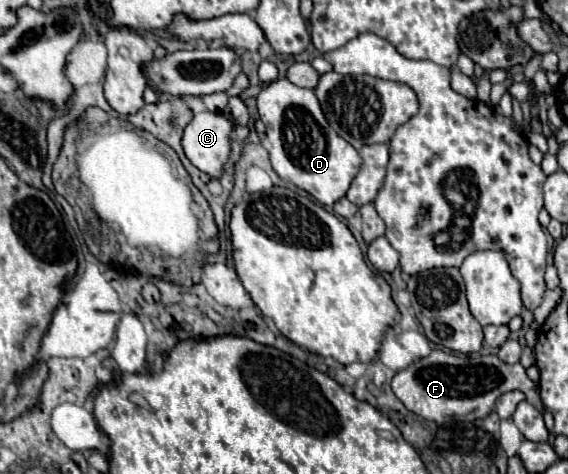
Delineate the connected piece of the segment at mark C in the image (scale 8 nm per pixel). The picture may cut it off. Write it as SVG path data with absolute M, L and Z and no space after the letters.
M199 113L185 127L183 149L187 159L211 177L223 173L223 163L229 157L229 131L233 123L223 113Z

